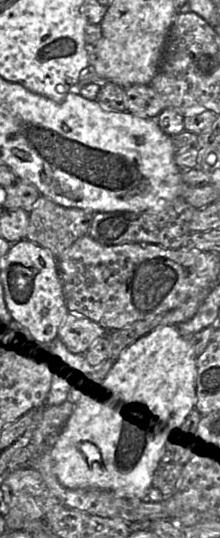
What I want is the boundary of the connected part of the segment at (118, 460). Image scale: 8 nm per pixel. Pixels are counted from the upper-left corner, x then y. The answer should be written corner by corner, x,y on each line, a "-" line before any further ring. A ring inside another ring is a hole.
167,325
156,329
139,339
123,350
114,364
110,373
103,379
96,392
89,397
86,402
74,409
73,414
66,422
59,436
51,446
51,456
53,459
53,472
55,473
59,483
68,489
102,489
113,492
125,492
124,497
136,497
140,500
145,500
150,488
153,484
153,478
156,470
160,466
160,460
166,450
167,444
174,440
175,434
181,424
188,415
197,409
196,395
196,358
192,347
188,341
189,337
183,337
177,326

